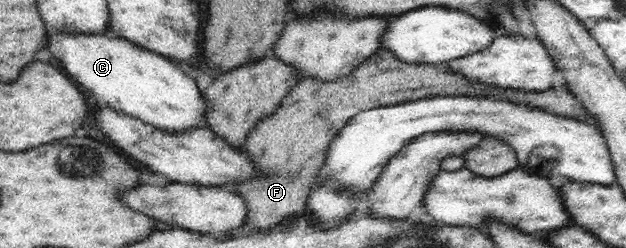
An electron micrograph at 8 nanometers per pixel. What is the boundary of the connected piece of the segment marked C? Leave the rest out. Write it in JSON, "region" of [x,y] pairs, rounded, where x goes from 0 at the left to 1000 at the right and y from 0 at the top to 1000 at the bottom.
{"region":[[[136,129],[81,137],[78,202],[88,234],[97,234],[113,315],[155,387],[155,419],[171,419],[254,520],[291,528],[312,504],[327,508],[327,395],[312,323],[249,210],[176,133]]]}

